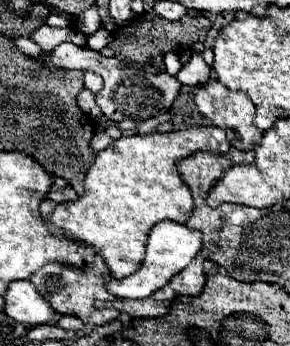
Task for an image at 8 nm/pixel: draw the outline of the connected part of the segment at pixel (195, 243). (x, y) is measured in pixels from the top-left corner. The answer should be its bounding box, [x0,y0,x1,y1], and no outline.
[106,220,202,300]

